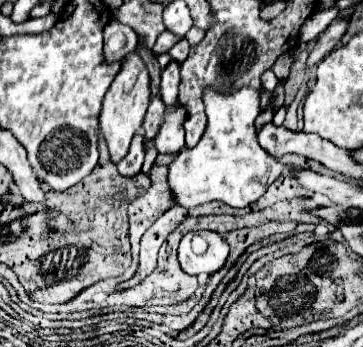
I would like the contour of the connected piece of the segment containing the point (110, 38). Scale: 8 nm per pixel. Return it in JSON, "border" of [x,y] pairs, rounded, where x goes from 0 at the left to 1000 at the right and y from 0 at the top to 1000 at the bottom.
{"border":[[[306,58],[289,81],[284,81],[284,150],[289,150],[289,179],[311,184],[322,173],[333,173],[344,156],[366,150],[377,133],[377,98],[366,81]]]}

